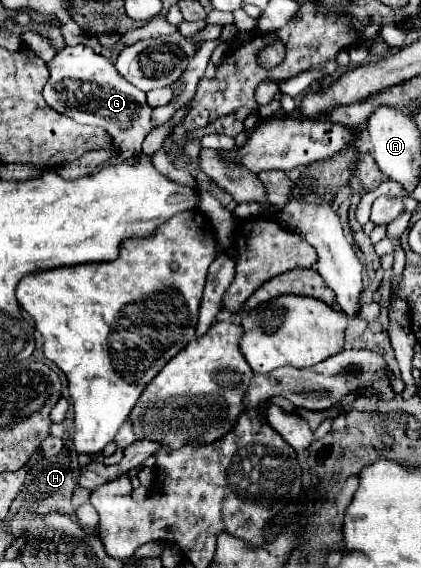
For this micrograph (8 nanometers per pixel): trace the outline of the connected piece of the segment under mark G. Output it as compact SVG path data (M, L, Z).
M84 44L66 46L48 62L50 78L44 86L44 100L56 112L76 120L78 124L90 124L104 128L116 146L120 158L130 160L142 154L144 138L158 126L152 120L152 108L146 102L146 94L120 76L114 62L102 54L96 54Z

